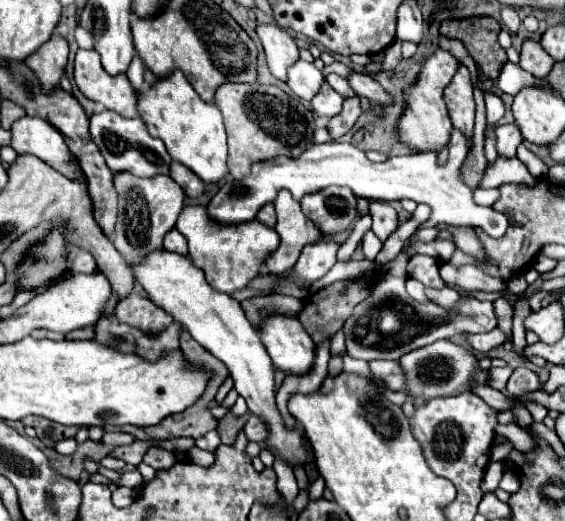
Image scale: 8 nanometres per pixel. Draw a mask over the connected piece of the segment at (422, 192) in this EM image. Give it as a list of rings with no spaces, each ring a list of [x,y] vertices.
[[[452,130],[450,134],[450,142],[448,142],[448,160],[444,164],[438,162],[438,154],[436,152],[424,152],[424,154],[410,154],[410,156],[392,156],[382,164],[374,164],[366,158],[366,154],[362,150],[358,150],[352,144],[346,142],[324,142],[324,144],[314,144],[312,148],[306,148],[304,154],[290,158],[290,156],[276,156],[272,160],[264,160],[264,162],[256,162],[250,170],[250,174],[244,180],[230,180],[226,182],[216,196],[210,200],[208,204],[208,214],[220,222],[220,224],[240,224],[240,222],[250,222],[256,218],[258,210],[266,204],[272,202],[276,198],[276,192],[286,188],[290,190],[294,200],[302,200],[302,196],[318,192],[326,186],[348,186],[356,196],[360,198],[370,198],[370,200],[400,200],[400,198],[410,198],[416,204],[428,204],[432,208],[430,218],[426,220],[426,226],[438,226],[438,224],[450,224],[450,226],[472,226],[478,228],[482,232],[486,232],[492,238],[500,238],[504,236],[506,228],[508,228],[508,220],[502,212],[496,212],[494,208],[486,208],[474,202],[474,192],[466,186],[466,182],[460,176],[460,168],[464,164],[466,158],[466,138],[462,136],[460,130]]]

